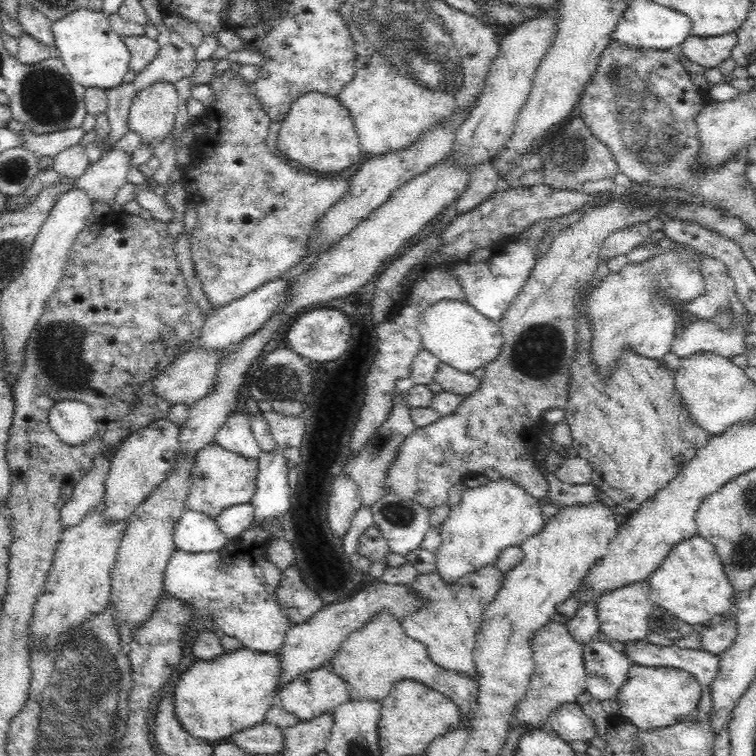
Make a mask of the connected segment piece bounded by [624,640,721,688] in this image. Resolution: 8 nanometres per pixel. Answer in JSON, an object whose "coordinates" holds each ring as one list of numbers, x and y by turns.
{"coordinates":[[647,640,624,643,625,655,638,666,682,669,694,676,703,688,713,684,721,658,704,650,680,648,675,644,660,646]]}

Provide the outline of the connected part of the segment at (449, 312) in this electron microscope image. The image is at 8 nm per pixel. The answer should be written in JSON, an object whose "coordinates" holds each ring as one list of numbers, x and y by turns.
{"coordinates":[[445,300,429,306,417,320,417,329,423,348,434,354,441,363,465,373,492,362,503,345,499,323,490,320,466,301]]}

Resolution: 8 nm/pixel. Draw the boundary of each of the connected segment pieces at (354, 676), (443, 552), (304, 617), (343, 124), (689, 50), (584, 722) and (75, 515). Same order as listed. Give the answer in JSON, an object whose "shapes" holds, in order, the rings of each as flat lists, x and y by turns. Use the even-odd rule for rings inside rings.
{"shapes":[[[388,610,379,611,360,630,350,634,330,661,332,670,348,683,350,700,372,699,381,702,395,683,402,679,416,679,456,703,460,713,459,722,463,722,470,718,470,710,474,710,479,698,478,683,474,679,436,666,426,647,410,638,399,620]],[[510,479,490,480,486,486,468,488,458,505,451,507,441,524,441,536,436,555,436,570,444,582,453,583,465,574,495,565,508,546,519,546,528,537,545,528,548,518,542,515,542,501,526,493]],[[292,565,282,572,280,586,276,588,276,601,290,619,291,626,306,622,324,606,316,591,304,585,300,570]],[[308,92,296,98,279,124,272,147,284,152,286,158,316,172,340,172,360,160,360,143,350,111,328,94]],[[736,32,717,37,695,37,690,35,682,42,679,54,704,69,715,68,730,58,732,48,738,44]],[[576,701,553,710,547,718,547,727,554,729,566,742,572,740,589,742,597,735,593,721,586,717]],[[107,456,94,458,94,466,80,480,80,483,74,488,72,498,62,507,63,529,76,526,88,514,88,511,103,502,104,482,111,468,111,460]]]}

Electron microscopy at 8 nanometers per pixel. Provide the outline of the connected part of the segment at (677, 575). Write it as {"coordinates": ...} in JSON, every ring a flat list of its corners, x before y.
{"coordinates":[[698,534,673,547,660,567,646,580,650,585,650,602,690,625,704,625,718,614,732,613,735,610,733,586,712,544]]}

